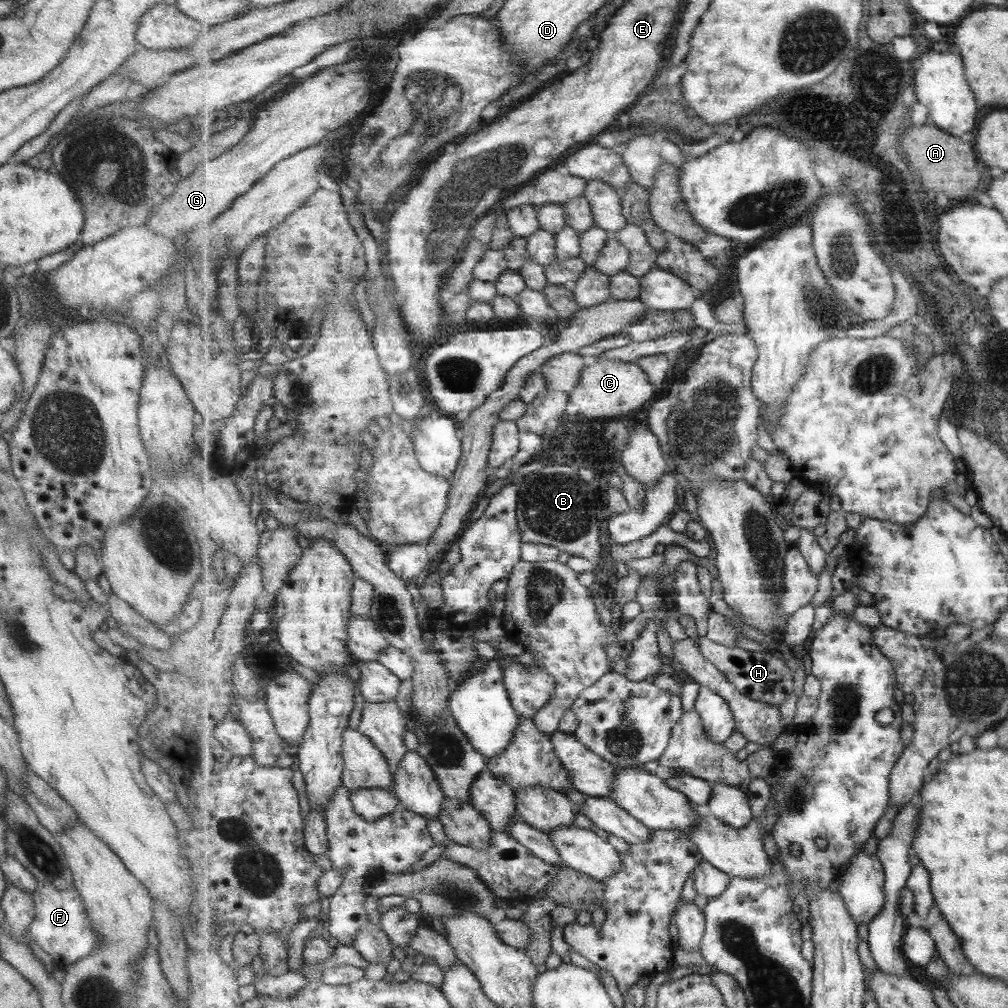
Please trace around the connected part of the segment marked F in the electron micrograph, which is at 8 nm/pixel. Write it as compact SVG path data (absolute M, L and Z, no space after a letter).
M35 884L32 893L34 915L28 926L28 933L37 946L49 954L52 962L57 962L57 968L65 968L76 960L87 956L100 941L98 934L86 924L84 906L80 896L73 886L65 891L53 889L53 885Z

